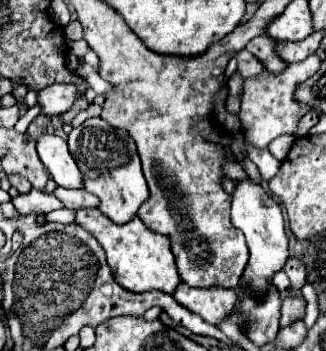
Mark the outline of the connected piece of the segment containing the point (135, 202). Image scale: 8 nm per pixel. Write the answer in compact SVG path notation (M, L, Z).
M106 123L106 131L100 127L74 127L68 135L68 147L84 175L84 187L100 199L100 211L118 225L132 221L138 215L140 205L148 197L146 179L142 175L140 157L136 153L134 139L122 129L114 129Z

